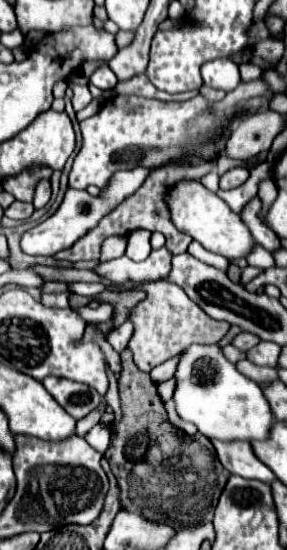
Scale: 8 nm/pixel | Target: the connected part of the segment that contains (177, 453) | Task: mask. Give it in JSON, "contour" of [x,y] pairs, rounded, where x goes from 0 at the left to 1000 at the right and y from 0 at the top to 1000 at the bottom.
{"contour":[[[432,635],[418,645],[425,682],[411,696],[432,762],[362,831],[376,831],[411,871],[425,922],[578,951],[599,962],[739,947],[760,904],[801,860],[753,835],[746,809],[725,795],[697,787],[648,791],[578,762],[578,744],[551,718],[551,696],[523,689],[523,678],[474,667],[453,635]]]}

